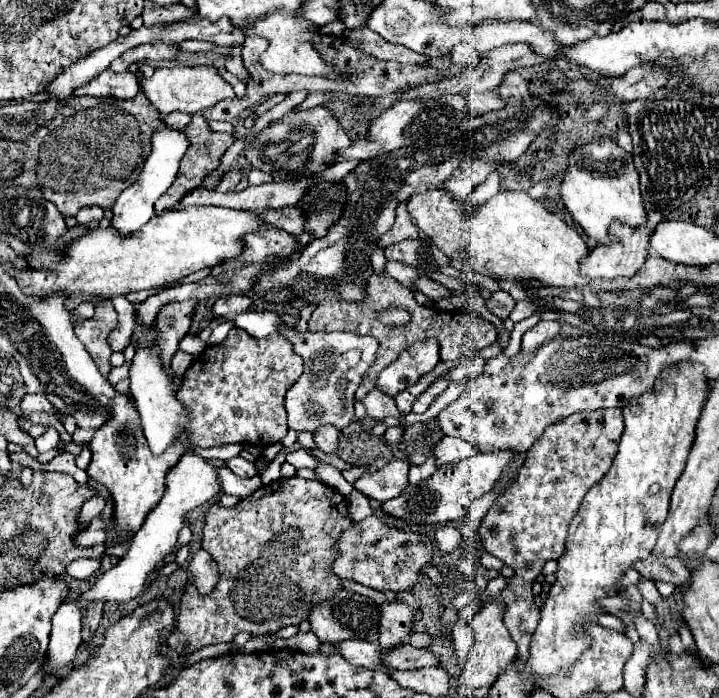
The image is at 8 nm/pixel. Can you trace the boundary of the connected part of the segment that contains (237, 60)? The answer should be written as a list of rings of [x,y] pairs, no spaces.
[[[233,47],[233,51],[231,51],[231,55],[229,55],[229,59],[227,59],[227,63],[225,63],[225,69],[229,71],[229,73],[233,73],[233,75],[237,75],[243,83],[247,83],[247,79],[249,79],[249,73],[243,69],[243,59],[241,59],[241,47]]]

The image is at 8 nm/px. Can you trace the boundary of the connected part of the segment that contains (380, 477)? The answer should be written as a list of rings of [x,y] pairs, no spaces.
[[[393,459],[377,471],[365,473],[361,479],[355,481],[353,487],[367,499],[387,501],[403,493],[407,485],[407,471],[409,463],[405,459]]]

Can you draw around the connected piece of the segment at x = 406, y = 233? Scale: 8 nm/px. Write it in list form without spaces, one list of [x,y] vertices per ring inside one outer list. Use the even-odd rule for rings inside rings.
[[[405,201],[397,205],[397,219],[395,219],[393,227],[379,239],[379,245],[387,247],[387,245],[403,241],[403,239],[417,239],[417,227],[411,221],[411,215],[407,211],[407,203]]]

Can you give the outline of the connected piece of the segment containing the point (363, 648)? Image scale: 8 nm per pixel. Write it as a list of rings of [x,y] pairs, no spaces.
[[[347,639],[341,643],[333,643],[333,645],[343,659],[347,659],[349,663],[353,663],[357,667],[389,671],[385,665],[381,665],[381,647],[375,647],[367,641],[359,641],[359,639]]]

